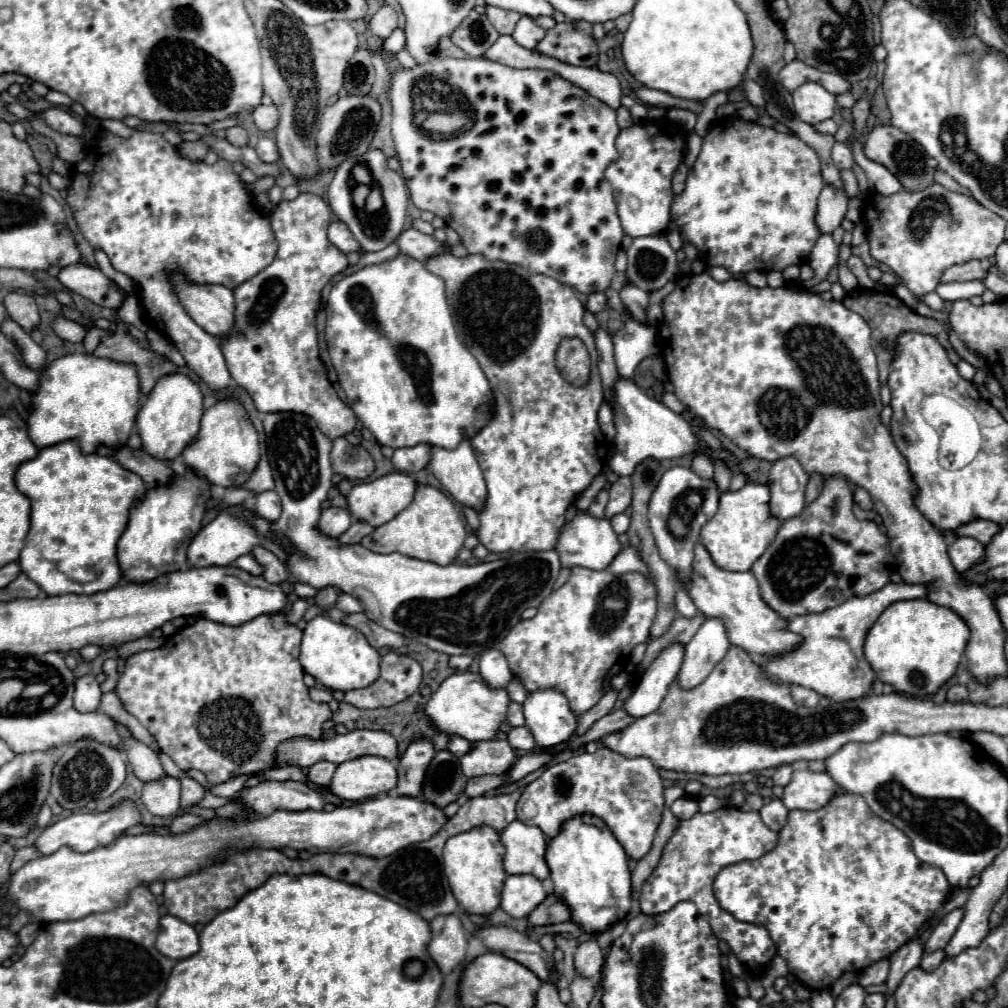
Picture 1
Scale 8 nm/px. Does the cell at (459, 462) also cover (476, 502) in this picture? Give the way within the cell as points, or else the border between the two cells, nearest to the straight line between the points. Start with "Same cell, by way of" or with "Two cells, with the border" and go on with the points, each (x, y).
Same cell, by way of (469, 499)

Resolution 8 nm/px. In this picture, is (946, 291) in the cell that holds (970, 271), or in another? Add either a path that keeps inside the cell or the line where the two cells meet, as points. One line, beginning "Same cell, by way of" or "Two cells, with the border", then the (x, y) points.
Two cells, with the border (939, 284), (955, 282), (967, 283), (970, 281), (977, 280), (984, 281)

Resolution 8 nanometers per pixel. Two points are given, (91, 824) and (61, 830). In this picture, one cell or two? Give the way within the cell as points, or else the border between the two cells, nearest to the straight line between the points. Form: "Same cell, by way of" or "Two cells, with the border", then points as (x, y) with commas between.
Same cell, by way of (90, 825)

